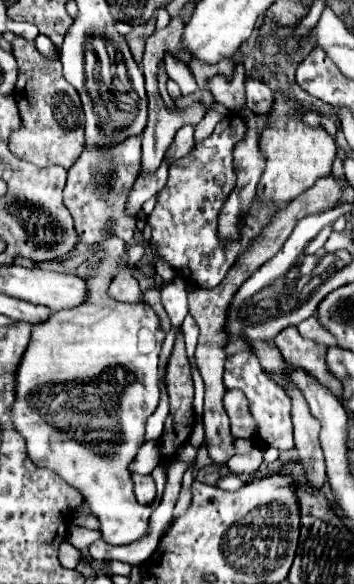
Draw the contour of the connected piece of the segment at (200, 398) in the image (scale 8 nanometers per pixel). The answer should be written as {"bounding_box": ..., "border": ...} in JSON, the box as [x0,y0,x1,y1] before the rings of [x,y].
{"bounding_box":[191,367,204,416],"border":[[[191,367],[191,374],[195,389],[193,408],[196,416],[201,416],[203,414],[203,407],[204,407],[204,384],[202,384],[200,372],[196,367]]]}

